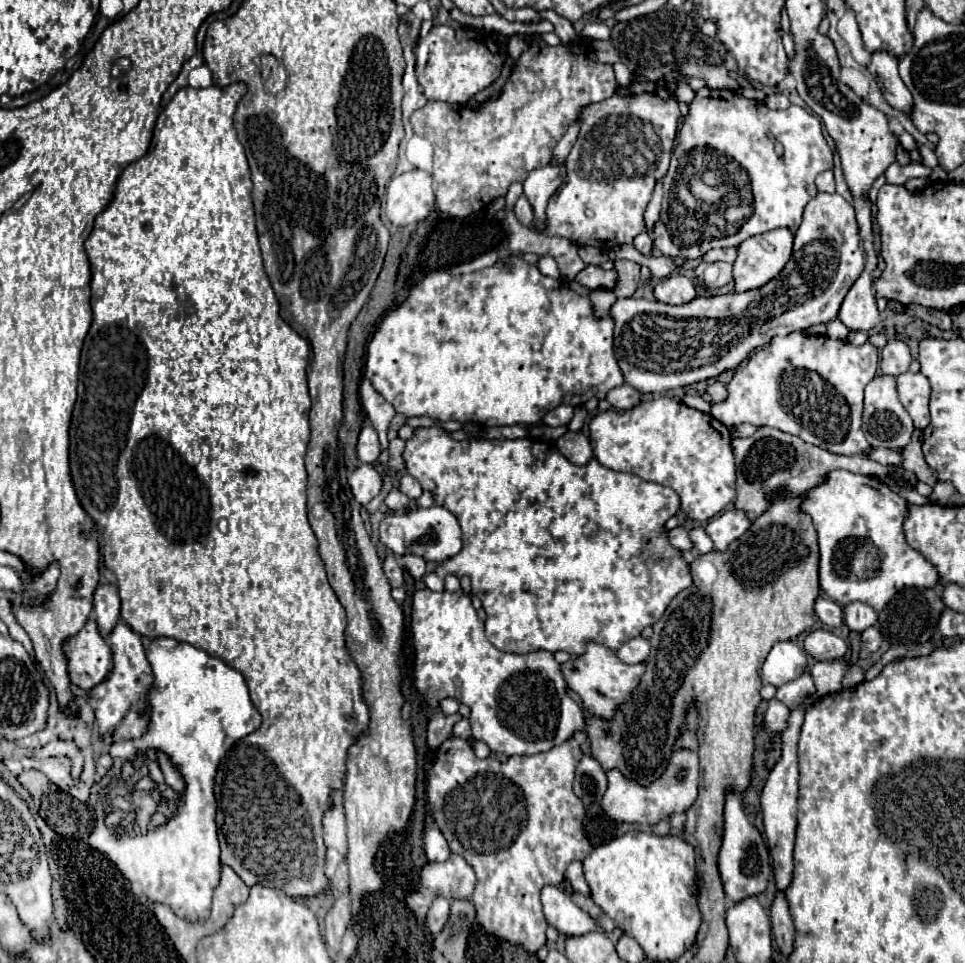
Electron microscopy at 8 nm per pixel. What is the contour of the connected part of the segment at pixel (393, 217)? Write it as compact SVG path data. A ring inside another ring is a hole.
M420 169L396 175L386 187L386 215L394 225L410 227L434 209L432 175Z

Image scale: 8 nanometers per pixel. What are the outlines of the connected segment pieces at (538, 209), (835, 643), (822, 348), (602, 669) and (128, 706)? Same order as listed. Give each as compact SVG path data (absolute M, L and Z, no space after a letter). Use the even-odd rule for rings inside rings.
M548 163L544 167L538 167L528 173L524 181L524 195L534 207L534 221L536 225L544 225L544 211L548 205L548 199L556 193L560 183L566 177L566 163Z
M812 631L804 641L804 649L818 661L832 661L846 655L848 643L830 631Z
M794 331L786 337L774 337L762 351L756 351L744 367L738 367L728 383L728 397L722 403L714 403L710 415L726 427L750 423L768 425L784 433L798 435L802 441L828 449L838 455L858 455L870 447L862 433L862 401L864 387L878 371L878 349L872 343L852 345L848 341L830 339L826 335L804 335Z
M588 643L584 655L562 665L562 673L568 681L568 687L578 693L586 709L590 709L596 717L612 717L614 709L626 701L630 697L630 691L638 685L640 675L644 673L644 663L626 665L610 649L598 643Z
M118 623L108 635L108 643L114 655L114 669L106 681L102 681L88 693L88 703L94 707L100 735L106 735L104 741L114 743L120 739L140 737L146 731L148 721L144 715L140 715L140 711L146 707L144 693L152 687L152 669L146 661L140 635L136 635L128 625Z

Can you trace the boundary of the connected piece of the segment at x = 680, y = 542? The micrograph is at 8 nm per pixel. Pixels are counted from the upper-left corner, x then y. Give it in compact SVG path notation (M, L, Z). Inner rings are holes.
M676 527L668 533L668 539L674 547L678 547L680 551L690 551L694 545L692 545L692 539L690 539L690 533L686 527Z

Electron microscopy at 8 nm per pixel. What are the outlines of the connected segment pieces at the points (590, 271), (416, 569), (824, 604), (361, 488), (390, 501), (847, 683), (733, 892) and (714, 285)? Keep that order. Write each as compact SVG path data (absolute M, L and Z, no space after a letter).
M586 265L576 281L588 289L612 289L616 283L616 271L602 271L598 265Z
M404 555L400 559L402 569L406 569L414 579L422 579L424 571L426 571L426 561L422 557L414 557L414 555Z
M818 597L816 605L814 605L814 611L818 615L818 619L830 627L830 629L836 629L842 625L842 607L838 603L834 603L832 599L822 599Z
M360 463L350 475L348 483L352 487L352 493L360 505L368 505L382 487L382 475L376 471L372 463Z
M394 487L394 489L384 497L384 503L386 503L390 509L400 511L400 509L406 509L406 507L408 507L410 499L408 499L404 493L400 493L398 487Z
M852 667L848 673L846 673L846 677L844 677L844 681L842 681L842 687L844 689L848 689L848 687L856 687L858 683L862 683L864 681L864 675L862 675L862 671L860 671L860 667Z
M728 793L726 795L726 809L724 809L724 835L722 835L722 847L718 853L718 871L722 877L724 893L734 903L758 895L766 889L768 877L770 877L770 861L768 861L768 849L760 837L760 831L754 829L748 821L748 817L742 811L742 801L738 795Z
M700 263L698 269L700 269L700 273L704 273L702 283L708 289L718 289L732 281L732 265L730 263Z

